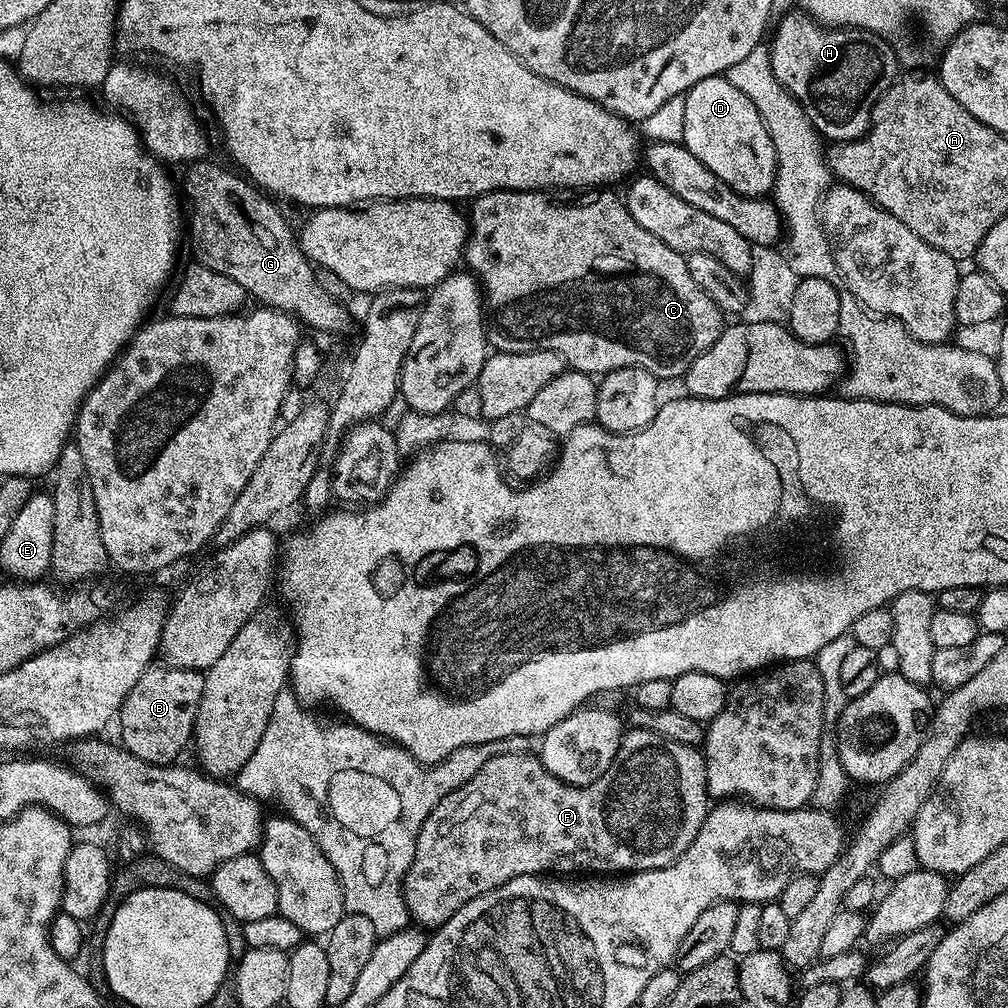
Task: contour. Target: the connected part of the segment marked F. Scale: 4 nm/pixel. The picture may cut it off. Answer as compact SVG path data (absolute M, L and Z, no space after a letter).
M632 728L623 733L620 741L620 749L606 774L594 782L590 782L584 788L573 784L562 782L554 778L544 769L539 755L525 754L522 752L511 752L510 754L498 754L490 758L458 790L446 794L438 802L436 809L426 818L422 830L416 839L414 858L410 862L410 870L404 876L404 901L408 907L409 917L421 929L435 930L443 926L453 914L466 902L502 886L519 876L539 876L541 874L631 874L633 872L645 872L655 868L666 868L675 862L679 856L694 842L702 822L708 817L710 797L708 795L708 783L706 782L706 766L704 765L704 754L699 747L691 748L682 742L674 742L662 738L653 732L647 732L641 728Z

